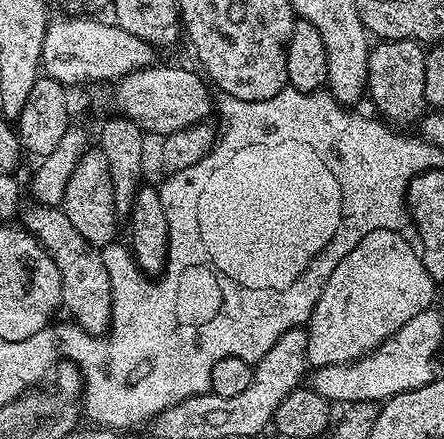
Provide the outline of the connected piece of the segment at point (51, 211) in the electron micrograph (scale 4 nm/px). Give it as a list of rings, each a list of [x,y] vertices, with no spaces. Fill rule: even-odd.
[[[31,203],[31,208],[22,212],[21,227],[34,236],[44,247],[46,252],[56,262],[56,270],[60,270],[60,282],[62,283],[61,307],[70,311],[69,319],[79,324],[83,330],[93,336],[101,336],[110,327],[112,318],[112,282],[108,278],[108,270],[104,266],[104,258],[101,251],[88,242],[88,238],[80,235],[80,230],[68,222],[65,212],[61,207],[49,208],[46,204]]]

